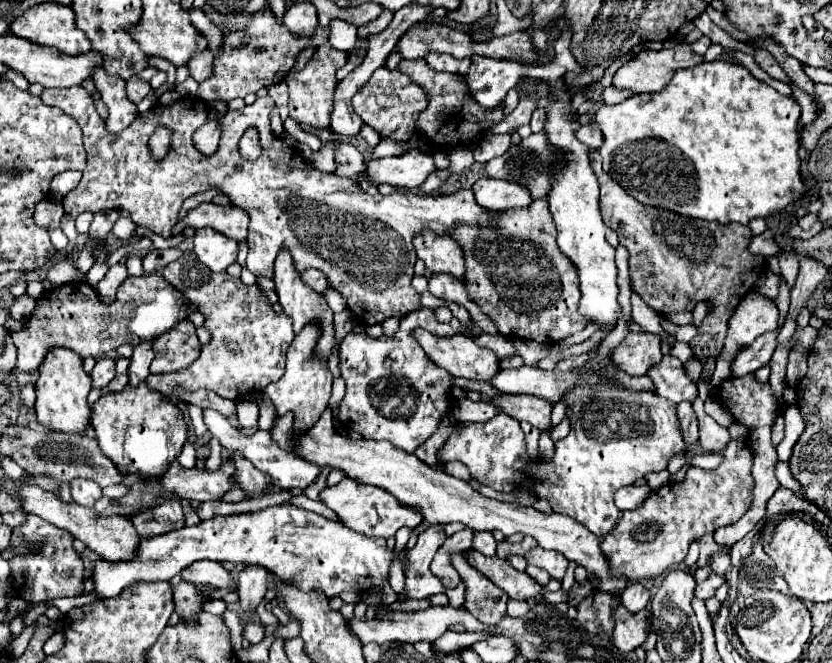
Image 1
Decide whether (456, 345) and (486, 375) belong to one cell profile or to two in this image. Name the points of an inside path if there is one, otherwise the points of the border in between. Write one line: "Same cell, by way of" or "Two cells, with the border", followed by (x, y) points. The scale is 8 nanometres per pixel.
Same cell, by way of (487, 361)

